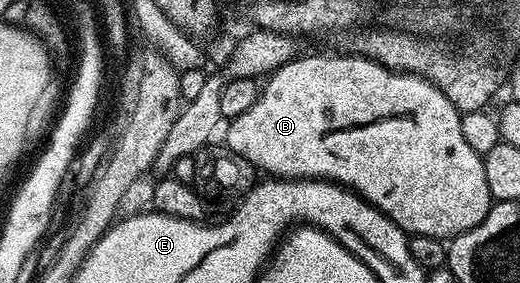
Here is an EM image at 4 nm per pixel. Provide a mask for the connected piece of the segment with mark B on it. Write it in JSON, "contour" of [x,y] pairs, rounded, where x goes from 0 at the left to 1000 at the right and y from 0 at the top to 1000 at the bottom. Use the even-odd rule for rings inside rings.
{"contour":[[[579,194],[569,212],[550,223],[542,240],[531,247],[513,276],[515,290],[506,290],[500,318],[500,346],[488,364],[488,378],[481,378],[481,392],[471,392],[467,406],[444,417],[437,431],[438,442],[438,495],[435,512],[456,544],[458,555],[479,572],[487,601],[500,604],[510,597],[510,615],[521,618],[531,633],[613,633],[617,640],[642,640],[650,654],[660,654],[662,664],[677,671],[700,700],[702,710],[712,714],[727,746],[735,746],[746,763],[767,809],[775,809],[779,827],[790,830],[802,823],[804,830],[819,830],[821,837],[842,837],[848,845],[867,845],[885,823],[892,823],[904,802],[919,802],[919,788],[927,788],[927,774],[935,774],[940,739],[946,735],[950,714],[942,689],[942,661],[935,661],[935,625],[929,583],[929,558],[925,544],[912,534],[912,519],[904,519],[904,505],[896,505],[896,491],[888,491],[888,449],[885,442],[885,389],[873,378],[873,364],[865,364],[865,350],[858,350],[858,336],[850,336],[850,322],[835,293],[827,293],[815,272],[798,272],[792,258],[779,258],[758,244],[746,244],[740,230],[729,230],[727,219],[715,212],[713,201],[696,201],[690,194],[667,194],[669,201],[590,201]]]}

